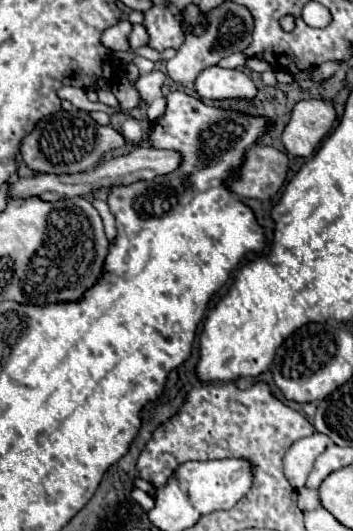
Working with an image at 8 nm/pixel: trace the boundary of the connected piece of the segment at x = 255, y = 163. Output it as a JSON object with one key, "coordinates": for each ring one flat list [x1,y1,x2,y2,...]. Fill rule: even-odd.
{"coordinates":[[254,146,246,154,242,170,232,180,234,194,266,200,278,194,288,174,288,156,270,146]]}

